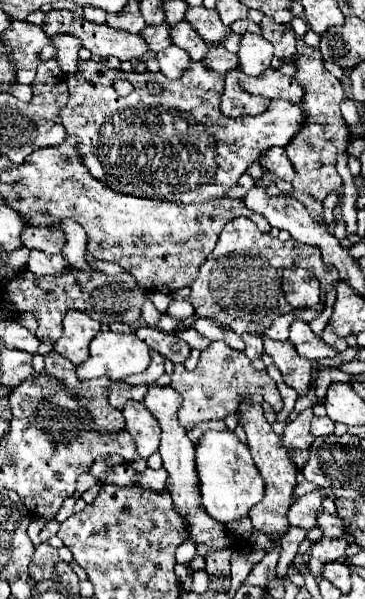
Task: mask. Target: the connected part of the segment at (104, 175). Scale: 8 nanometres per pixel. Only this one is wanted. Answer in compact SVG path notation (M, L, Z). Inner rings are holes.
M210 45L202 61L190 63L178 79L166 79L160 73L124 73L120 69L106 69L102 63L78 61L78 71L68 75L68 103L62 107L60 117L68 135L78 137L78 157L92 177L112 187L118 193L132 197L146 197L158 201L180 203L206 203L226 197L228 189L238 185L238 177L260 157L260 151L270 147L286 147L294 135L306 125L306 113L292 103L270 101L268 109L256 117L228 119L220 111L220 95L224 77L238 65L236 53L226 51L222 45ZM126 79L134 85L132 93L120 97L112 83ZM154 81L164 87L162 95L150 95L146 83Z

